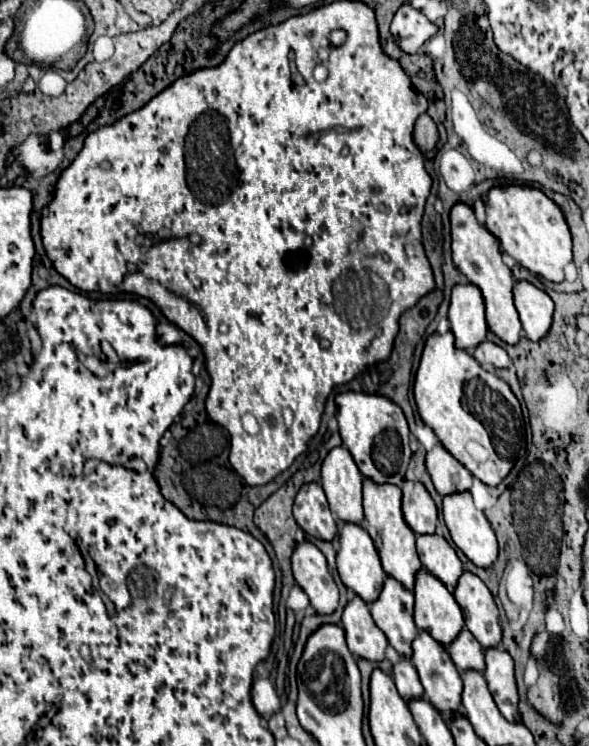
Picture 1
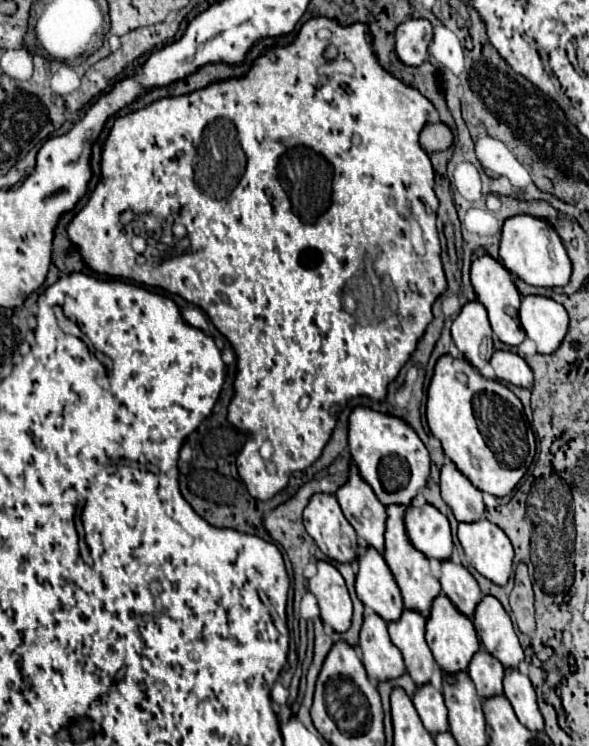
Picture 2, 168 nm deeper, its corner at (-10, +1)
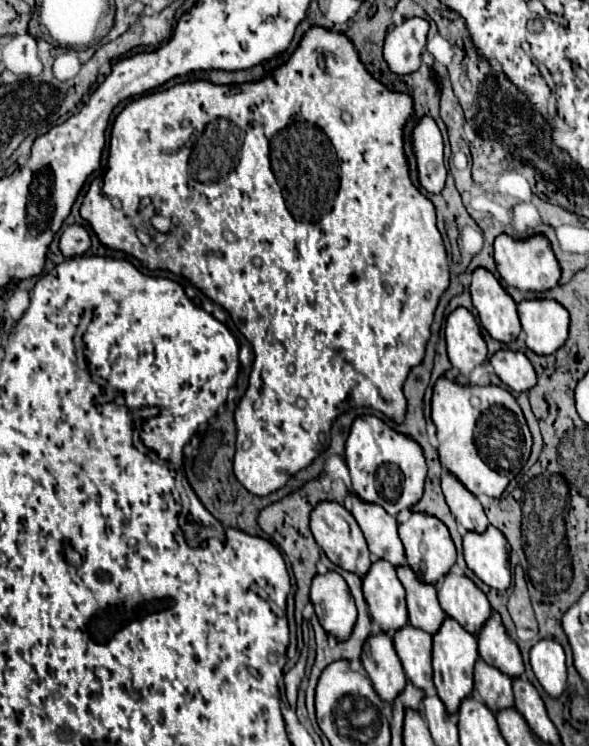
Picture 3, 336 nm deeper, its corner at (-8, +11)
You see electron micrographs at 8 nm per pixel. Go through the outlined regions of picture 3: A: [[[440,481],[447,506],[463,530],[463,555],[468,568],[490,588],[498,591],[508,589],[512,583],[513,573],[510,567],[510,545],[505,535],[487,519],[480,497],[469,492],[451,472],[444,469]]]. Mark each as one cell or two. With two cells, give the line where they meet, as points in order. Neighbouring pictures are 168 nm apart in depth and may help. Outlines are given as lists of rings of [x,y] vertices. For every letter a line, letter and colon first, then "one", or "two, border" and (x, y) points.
A: two, border (490, 523), (483, 531), (463, 531)

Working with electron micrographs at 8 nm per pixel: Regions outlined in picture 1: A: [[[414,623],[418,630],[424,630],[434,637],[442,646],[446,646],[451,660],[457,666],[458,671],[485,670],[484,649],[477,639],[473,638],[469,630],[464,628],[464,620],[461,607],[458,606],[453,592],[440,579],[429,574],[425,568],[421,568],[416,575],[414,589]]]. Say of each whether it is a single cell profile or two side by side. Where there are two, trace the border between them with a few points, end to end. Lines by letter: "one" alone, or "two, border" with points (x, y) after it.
A: two, border (463, 627), (455, 637), (448, 646)

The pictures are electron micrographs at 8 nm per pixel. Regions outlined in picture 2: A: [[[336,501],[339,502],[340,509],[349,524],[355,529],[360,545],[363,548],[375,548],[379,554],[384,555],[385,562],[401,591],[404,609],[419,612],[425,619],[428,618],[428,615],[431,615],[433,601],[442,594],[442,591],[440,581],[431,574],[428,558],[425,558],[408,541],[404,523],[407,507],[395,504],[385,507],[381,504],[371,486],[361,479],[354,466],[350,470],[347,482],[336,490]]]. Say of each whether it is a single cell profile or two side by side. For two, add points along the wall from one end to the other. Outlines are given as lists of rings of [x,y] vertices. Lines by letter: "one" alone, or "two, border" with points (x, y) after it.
A: two, border (386, 507), (384, 531), (384, 554)

